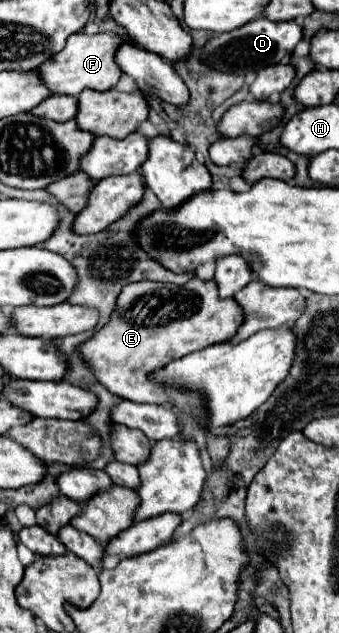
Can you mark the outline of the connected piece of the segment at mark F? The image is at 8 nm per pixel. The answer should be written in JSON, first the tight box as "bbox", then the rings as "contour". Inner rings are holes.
{"bbox":[37,32,123,98],"contour":[[[77,32],[69,36],[67,46],[65,50],[61,50],[61,54],[55,54],[49,62],[41,64],[41,68],[37,70],[41,74],[41,80],[49,84],[53,94],[69,94],[77,98],[85,88],[105,92],[105,90],[111,90],[123,74],[115,62],[115,54],[121,44],[123,44],[123,38],[113,32],[99,32],[99,34]]]}

